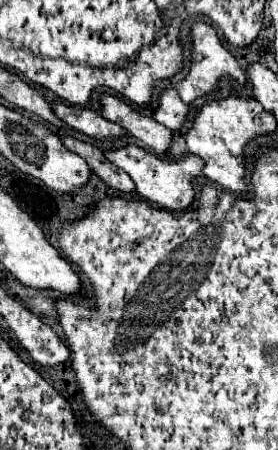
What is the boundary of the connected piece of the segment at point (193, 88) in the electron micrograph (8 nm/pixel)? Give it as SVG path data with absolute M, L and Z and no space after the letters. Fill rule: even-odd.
M204 21L194 23L190 27L190 33L192 33L192 65L190 65L190 71L186 73L186 77L180 83L176 83L176 91L178 91L178 95L184 103L190 103L196 97L202 97L202 95L210 93L212 89L216 89L218 79L222 75L230 75L232 79L236 79L240 83L246 81L246 75L244 75L242 67L234 59L234 55L222 45L220 37L216 35L216 31L208 23L204 23Z

